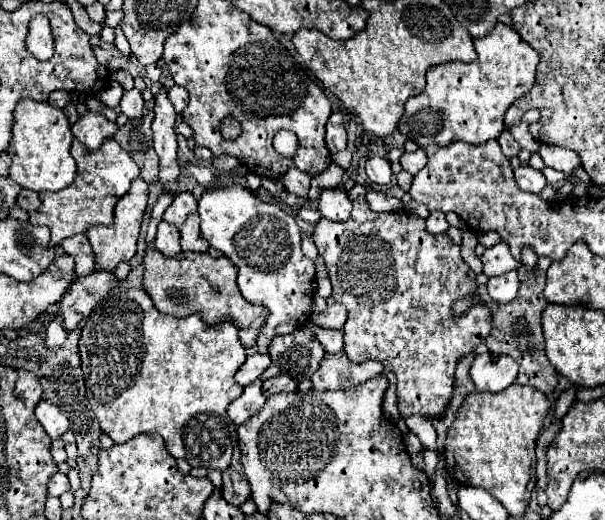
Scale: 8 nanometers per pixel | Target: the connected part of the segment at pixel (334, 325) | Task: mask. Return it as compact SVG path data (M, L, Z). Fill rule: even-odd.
M334 303L330 307L326 307L322 313L314 313L312 315L312 323L322 327L322 329L342 329L344 321L346 321L346 309L340 303Z

